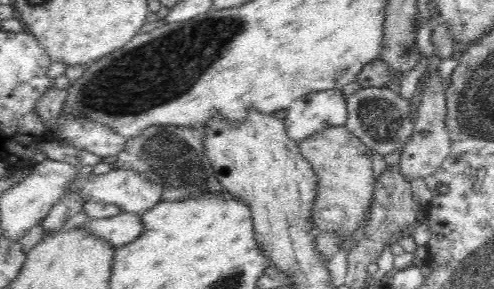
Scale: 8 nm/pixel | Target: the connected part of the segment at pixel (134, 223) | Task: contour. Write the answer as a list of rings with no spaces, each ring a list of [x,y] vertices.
[[[124,211],[117,216],[112,216],[112,218],[87,219],[81,228],[85,229],[87,233],[95,234],[95,236],[107,241],[113,248],[129,245],[129,242],[141,238],[141,234],[145,230],[140,215]]]

